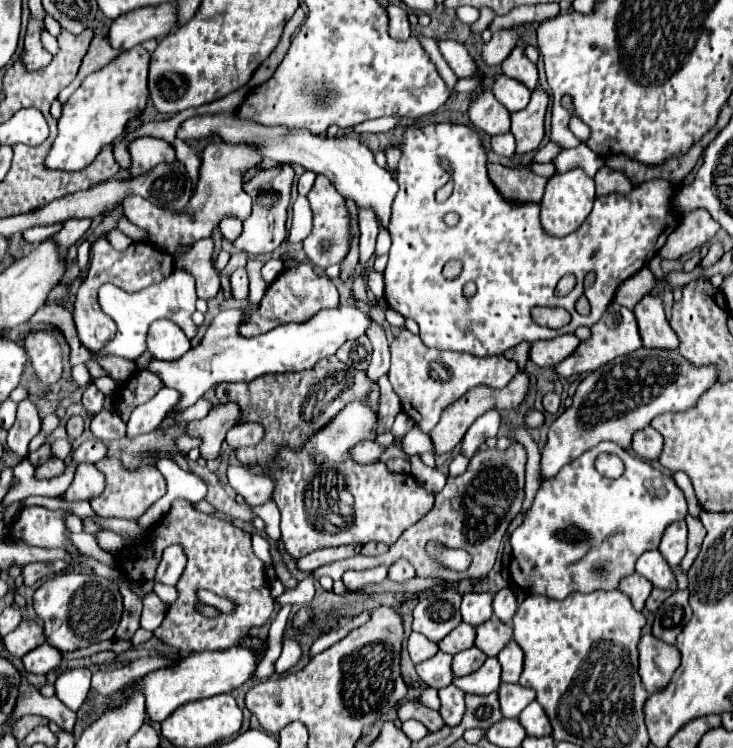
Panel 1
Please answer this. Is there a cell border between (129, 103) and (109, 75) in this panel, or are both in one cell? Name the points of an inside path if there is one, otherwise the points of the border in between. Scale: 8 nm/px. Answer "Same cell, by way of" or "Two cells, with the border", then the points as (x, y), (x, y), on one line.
Same cell, by way of (116, 89)

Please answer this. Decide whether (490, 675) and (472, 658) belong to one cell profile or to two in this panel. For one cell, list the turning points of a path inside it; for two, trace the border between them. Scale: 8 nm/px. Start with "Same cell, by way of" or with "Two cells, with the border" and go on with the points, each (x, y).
Two cells, with the border (455, 677), (459, 678), (462, 676), (468, 676), (468, 674), (476, 672), (476, 670), (479, 670), (482, 667), (482, 664), (484, 664), (487, 657)

